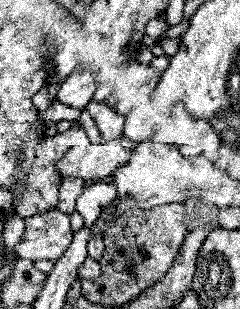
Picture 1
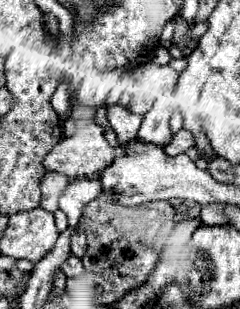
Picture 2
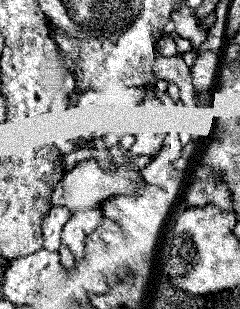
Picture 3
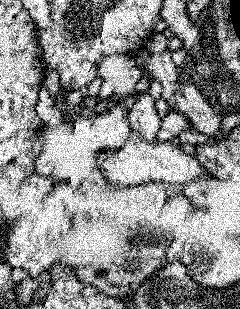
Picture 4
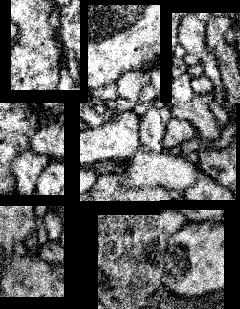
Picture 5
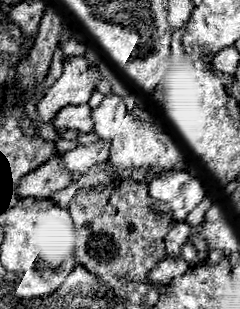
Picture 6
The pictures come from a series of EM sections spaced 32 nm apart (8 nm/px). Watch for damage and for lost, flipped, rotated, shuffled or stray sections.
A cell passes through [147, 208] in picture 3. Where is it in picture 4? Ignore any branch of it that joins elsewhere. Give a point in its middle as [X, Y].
[139, 161]

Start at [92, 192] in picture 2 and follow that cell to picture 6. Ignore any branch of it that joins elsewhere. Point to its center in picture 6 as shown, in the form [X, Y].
[172, 188]

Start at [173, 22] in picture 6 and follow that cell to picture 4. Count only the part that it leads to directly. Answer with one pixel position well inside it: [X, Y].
[34, 0]

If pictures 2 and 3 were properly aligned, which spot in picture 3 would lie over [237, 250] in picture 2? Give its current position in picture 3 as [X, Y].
[221, 237]

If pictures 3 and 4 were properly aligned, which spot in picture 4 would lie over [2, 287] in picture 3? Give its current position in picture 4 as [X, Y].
[2, 252]

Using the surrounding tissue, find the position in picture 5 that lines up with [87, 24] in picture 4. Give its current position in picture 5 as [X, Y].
[104, 20]

